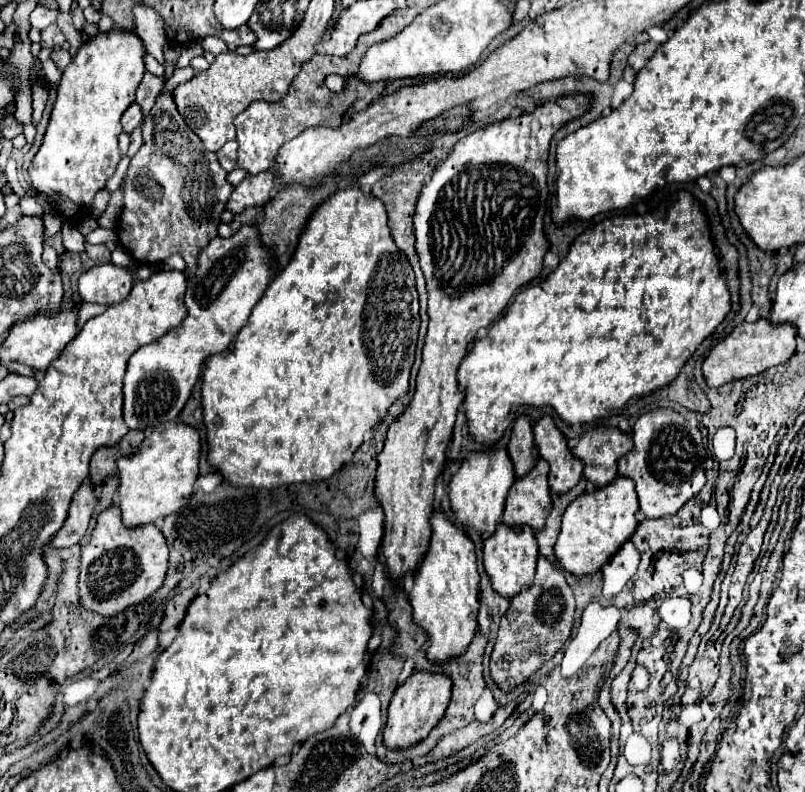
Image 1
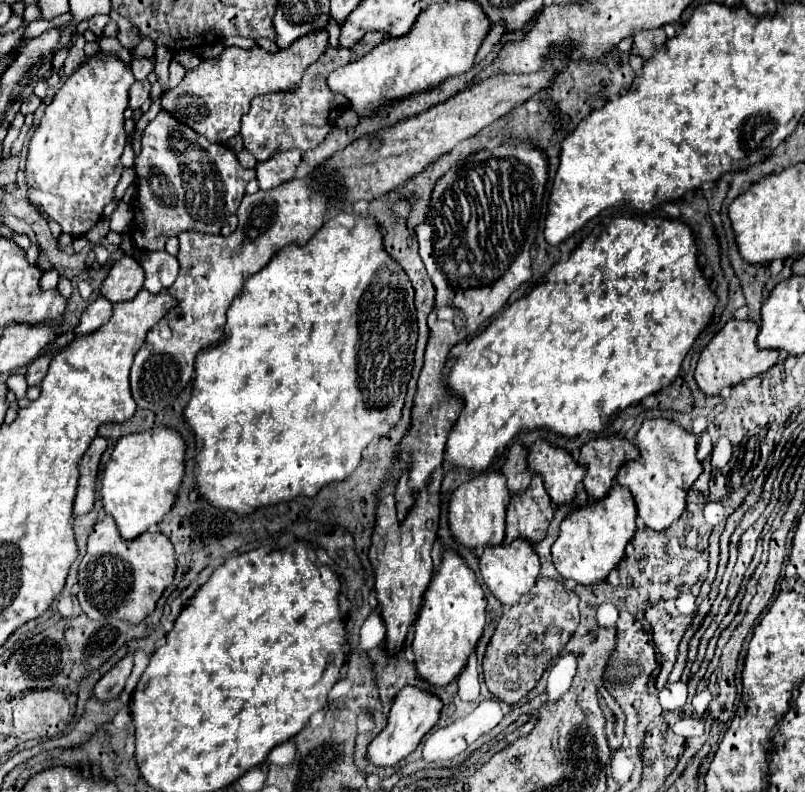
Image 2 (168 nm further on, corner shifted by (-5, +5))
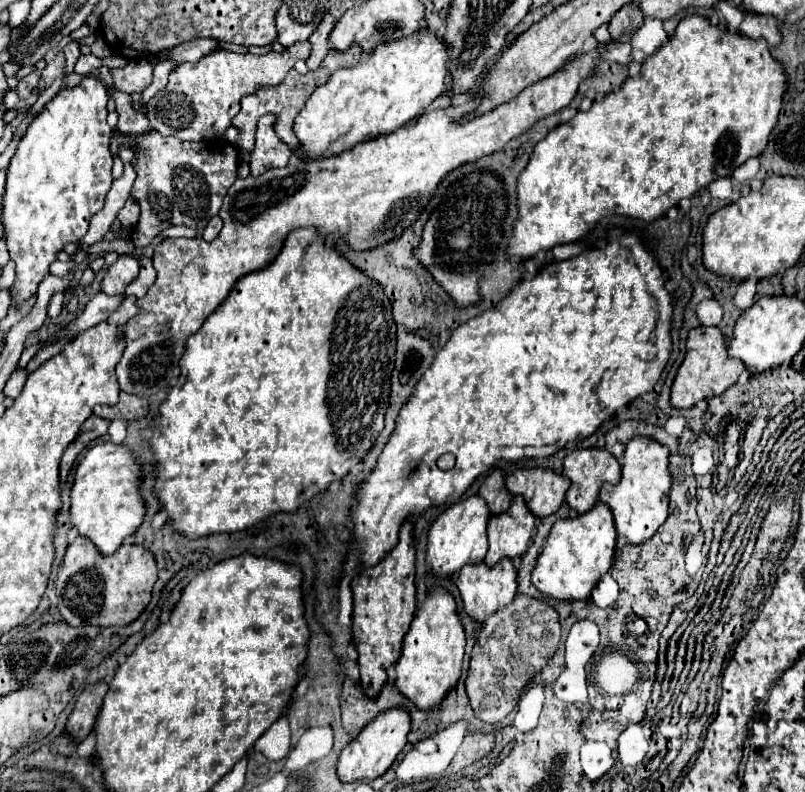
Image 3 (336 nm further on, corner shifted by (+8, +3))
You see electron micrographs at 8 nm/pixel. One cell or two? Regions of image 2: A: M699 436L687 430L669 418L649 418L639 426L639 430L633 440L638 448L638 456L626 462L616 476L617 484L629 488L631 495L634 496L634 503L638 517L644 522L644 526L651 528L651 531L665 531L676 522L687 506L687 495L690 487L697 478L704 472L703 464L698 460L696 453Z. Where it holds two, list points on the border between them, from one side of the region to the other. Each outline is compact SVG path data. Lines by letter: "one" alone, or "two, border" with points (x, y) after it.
A: one

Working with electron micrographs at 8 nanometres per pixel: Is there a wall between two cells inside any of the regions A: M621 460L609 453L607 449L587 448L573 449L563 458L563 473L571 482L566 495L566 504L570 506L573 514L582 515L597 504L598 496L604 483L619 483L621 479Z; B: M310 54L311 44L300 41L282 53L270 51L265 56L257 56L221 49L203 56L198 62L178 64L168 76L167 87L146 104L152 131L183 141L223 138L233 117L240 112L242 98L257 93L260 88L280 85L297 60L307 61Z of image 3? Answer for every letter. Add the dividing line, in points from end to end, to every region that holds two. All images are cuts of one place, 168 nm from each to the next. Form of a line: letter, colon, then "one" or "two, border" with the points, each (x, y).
A: one
B: one

